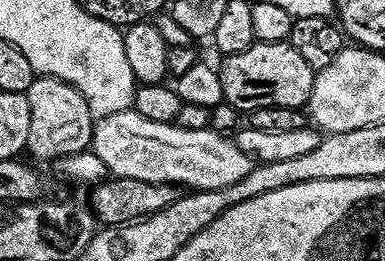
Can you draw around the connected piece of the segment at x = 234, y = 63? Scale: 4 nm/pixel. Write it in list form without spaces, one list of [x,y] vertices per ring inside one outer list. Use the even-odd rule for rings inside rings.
[[[257,42],[238,56],[224,58],[222,64],[224,67],[219,67],[218,73],[222,80],[224,101],[244,116],[277,110],[303,111],[314,92],[317,71],[312,70],[288,42]]]

